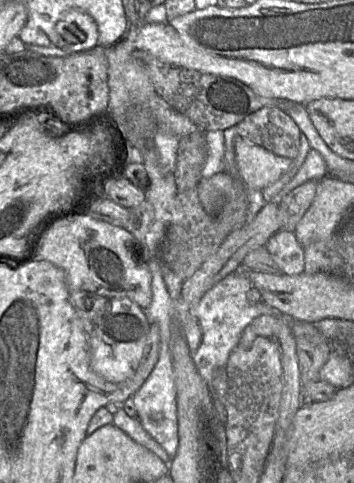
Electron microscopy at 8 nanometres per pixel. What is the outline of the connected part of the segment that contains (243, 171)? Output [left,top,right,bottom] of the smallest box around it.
[234,136,293,189]

